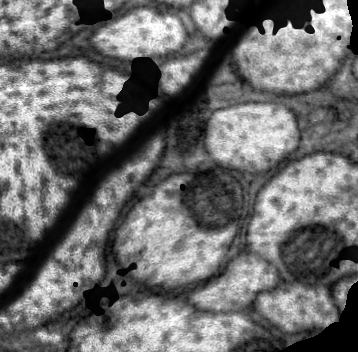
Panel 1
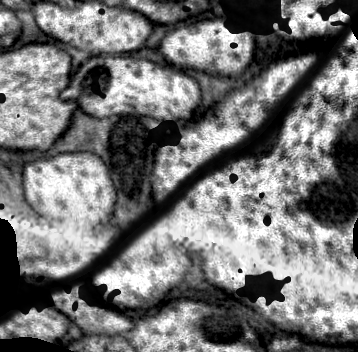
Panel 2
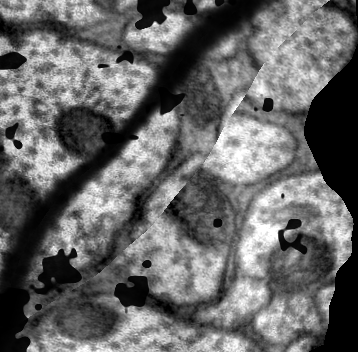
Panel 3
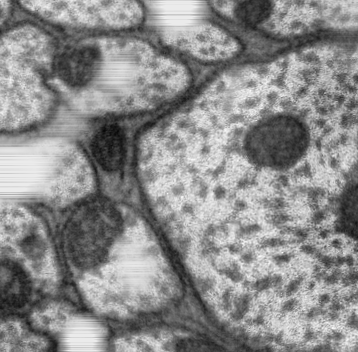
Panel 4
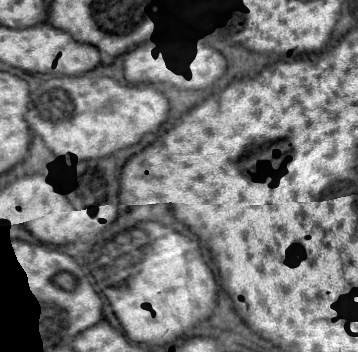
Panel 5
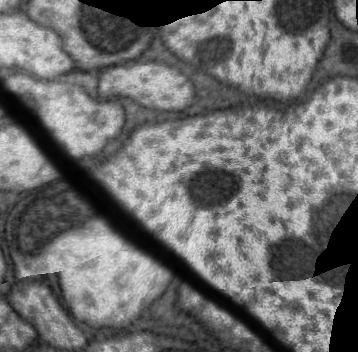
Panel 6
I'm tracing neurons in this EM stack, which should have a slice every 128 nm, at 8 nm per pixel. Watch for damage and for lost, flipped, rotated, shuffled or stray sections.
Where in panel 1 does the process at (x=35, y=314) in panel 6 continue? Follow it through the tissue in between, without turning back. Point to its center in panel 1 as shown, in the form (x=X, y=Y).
(x=235, y=289)

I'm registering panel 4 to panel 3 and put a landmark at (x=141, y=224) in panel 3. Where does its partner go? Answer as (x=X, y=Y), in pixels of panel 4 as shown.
(x=177, y=278)

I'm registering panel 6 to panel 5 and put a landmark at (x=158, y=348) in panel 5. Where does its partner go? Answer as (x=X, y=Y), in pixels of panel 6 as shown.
(x=99, y=335)

